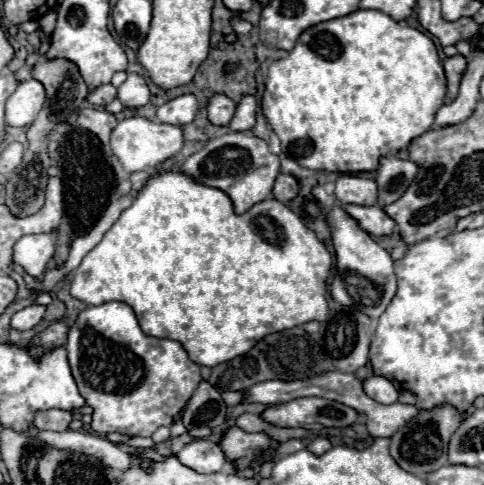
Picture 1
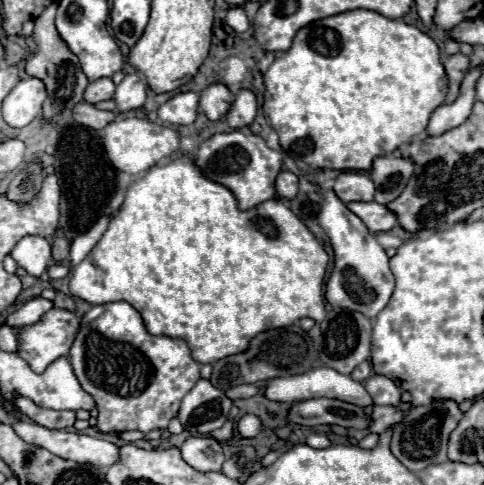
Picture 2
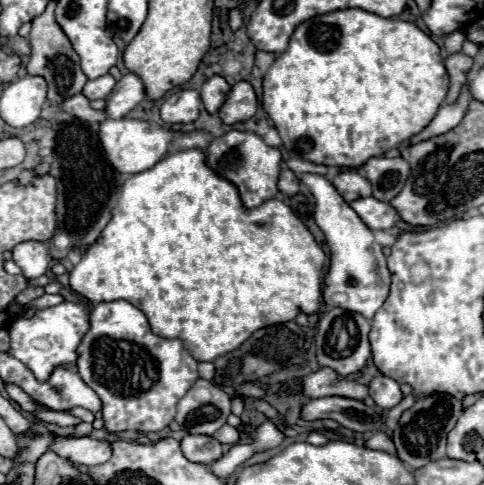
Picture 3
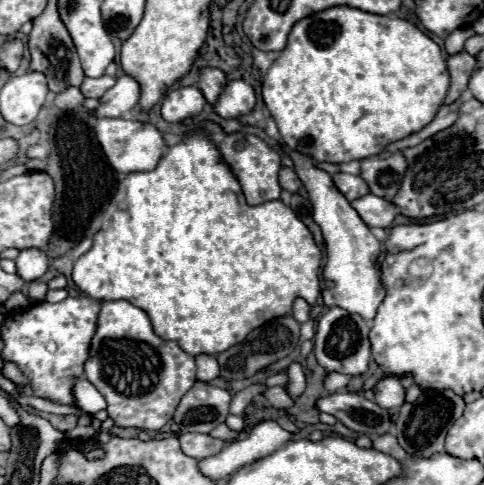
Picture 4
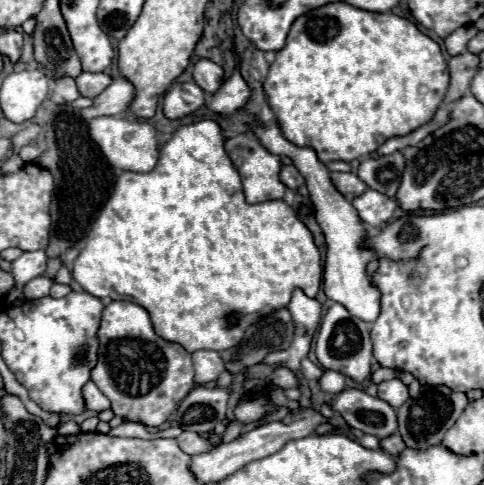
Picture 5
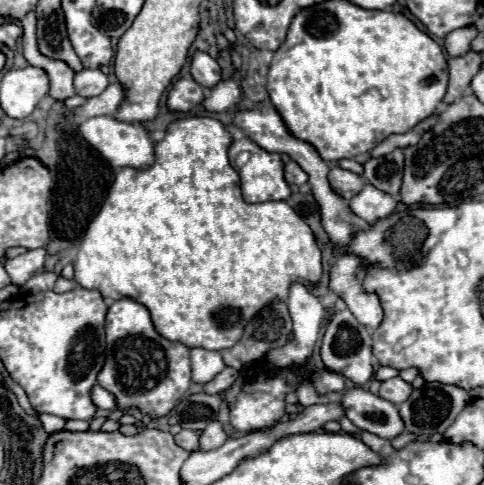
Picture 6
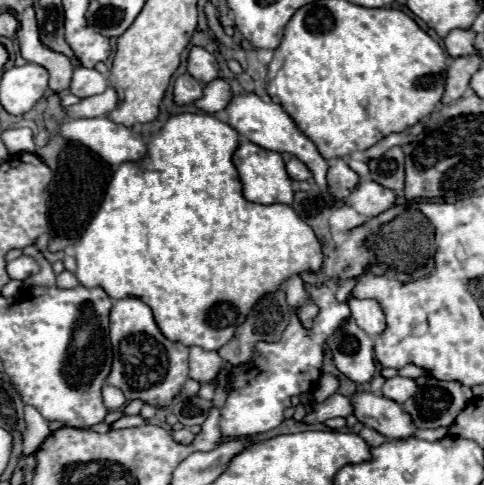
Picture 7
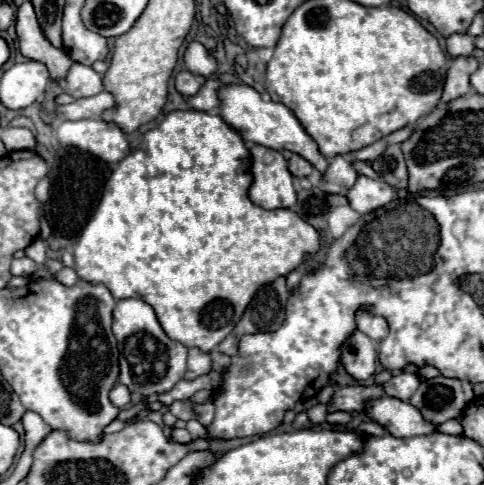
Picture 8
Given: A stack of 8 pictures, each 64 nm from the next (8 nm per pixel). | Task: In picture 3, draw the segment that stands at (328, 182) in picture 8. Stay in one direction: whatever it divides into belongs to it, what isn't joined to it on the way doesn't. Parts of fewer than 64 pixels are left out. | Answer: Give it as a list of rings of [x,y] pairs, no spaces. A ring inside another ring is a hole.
[[[344,170],[332,180],[332,184],[346,202],[352,202],[358,198],[368,198],[372,194],[372,184],[368,184],[368,178],[362,176],[360,172]]]

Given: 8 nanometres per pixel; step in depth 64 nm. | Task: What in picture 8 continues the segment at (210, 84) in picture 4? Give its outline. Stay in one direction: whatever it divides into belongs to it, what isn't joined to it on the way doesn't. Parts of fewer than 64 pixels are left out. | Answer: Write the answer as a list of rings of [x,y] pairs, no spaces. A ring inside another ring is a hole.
[[[190,42],[184,54],[184,62],[192,74],[202,76],[202,78],[208,78],[218,70],[218,62],[200,42]]]

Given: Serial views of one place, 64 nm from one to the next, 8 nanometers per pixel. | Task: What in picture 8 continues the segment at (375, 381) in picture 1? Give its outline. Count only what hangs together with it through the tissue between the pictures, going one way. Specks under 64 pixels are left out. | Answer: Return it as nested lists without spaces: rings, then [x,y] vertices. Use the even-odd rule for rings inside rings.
[[[396,374],[382,388],[388,396],[406,402],[410,400],[410,396],[416,392],[418,386],[420,386],[420,378],[416,374]]]

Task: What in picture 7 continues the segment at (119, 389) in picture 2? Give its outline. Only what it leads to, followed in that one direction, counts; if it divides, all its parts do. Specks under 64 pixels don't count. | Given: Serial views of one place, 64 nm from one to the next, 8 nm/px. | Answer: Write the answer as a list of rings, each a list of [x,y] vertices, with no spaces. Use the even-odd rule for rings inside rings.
[[[138,298],[116,300],[110,310],[110,342],[114,346],[112,372],[106,384],[120,388],[126,400],[142,400],[166,408],[188,380],[188,346],[168,340],[156,326],[152,310]]]

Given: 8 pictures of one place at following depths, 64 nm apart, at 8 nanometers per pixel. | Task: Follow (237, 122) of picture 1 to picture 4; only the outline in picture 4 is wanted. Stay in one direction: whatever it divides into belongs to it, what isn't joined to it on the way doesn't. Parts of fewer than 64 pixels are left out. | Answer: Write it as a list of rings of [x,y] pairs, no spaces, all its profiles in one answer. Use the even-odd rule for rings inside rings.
[[[230,80],[222,90],[218,102],[214,104],[214,112],[224,120],[232,120],[244,114],[250,114],[256,104],[254,88],[246,80]]]

